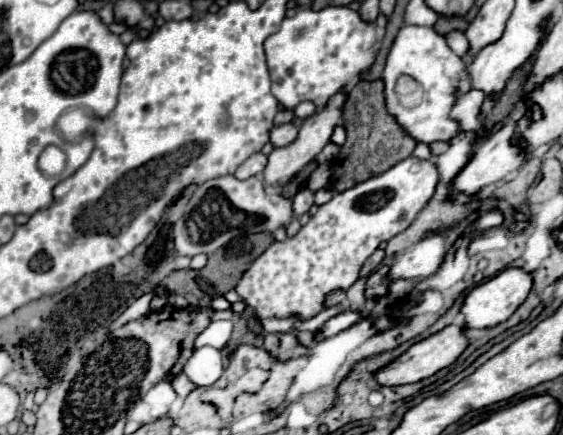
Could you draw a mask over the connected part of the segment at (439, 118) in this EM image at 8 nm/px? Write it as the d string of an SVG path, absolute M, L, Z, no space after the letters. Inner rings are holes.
M404 25L398 31L394 45L388 53L382 79L386 83L388 113L394 115L396 121L404 127L404 131L410 133L416 141L448 141L458 135L458 123L450 119L450 109L456 101L456 95L466 93L470 89L470 79L462 59L452 53L452 49L446 45L446 39L438 35L432 27ZM398 75L414 75L414 79L422 83L426 95L422 95L422 103L418 103L418 107L398 107L398 99L394 99L394 79L398 79Z

